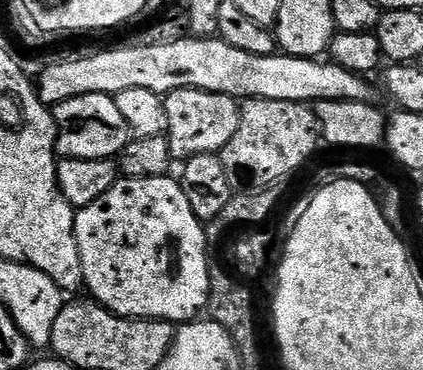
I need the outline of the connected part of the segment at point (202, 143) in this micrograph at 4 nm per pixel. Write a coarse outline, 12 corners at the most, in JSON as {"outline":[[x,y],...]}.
{"outline":[[200,89],[165,96],[175,160],[221,153],[239,100]]}

